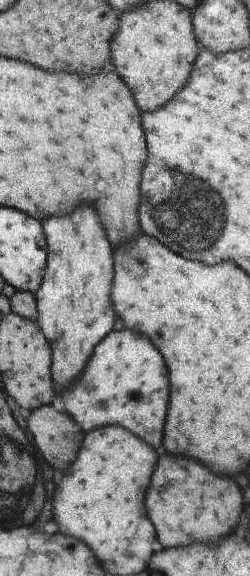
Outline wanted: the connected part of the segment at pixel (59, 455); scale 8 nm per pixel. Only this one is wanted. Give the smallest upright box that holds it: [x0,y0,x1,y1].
[26,405,84,473]

